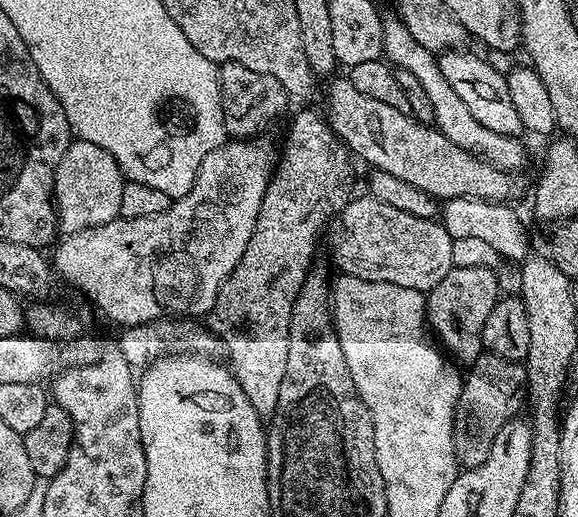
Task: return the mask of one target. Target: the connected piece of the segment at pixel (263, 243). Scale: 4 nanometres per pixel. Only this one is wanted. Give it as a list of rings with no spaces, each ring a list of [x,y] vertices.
[[[300,110],[293,116],[288,126],[288,135],[284,138],[284,152],[281,156],[279,153],[272,181],[264,193],[250,244],[246,244],[242,260],[238,260],[234,272],[230,272],[222,284],[214,300],[214,308],[206,316],[207,329],[223,344],[226,358],[232,361],[230,366],[236,383],[242,392],[246,392],[246,400],[254,404],[254,412],[258,412],[261,419],[271,419],[274,408],[278,408],[278,392],[282,388],[282,376],[286,376],[286,352],[290,352],[290,316],[294,300],[308,271],[314,266],[312,257],[316,254],[316,237],[326,218],[344,210],[354,198],[352,185],[356,178],[352,175],[352,162],[353,155],[332,131],[323,113]]]

